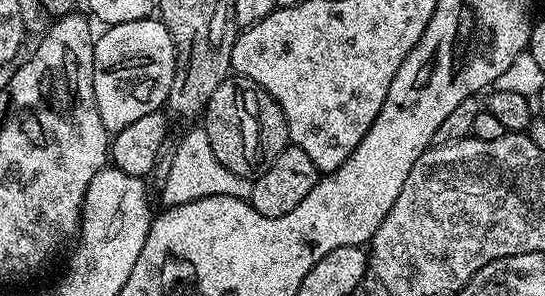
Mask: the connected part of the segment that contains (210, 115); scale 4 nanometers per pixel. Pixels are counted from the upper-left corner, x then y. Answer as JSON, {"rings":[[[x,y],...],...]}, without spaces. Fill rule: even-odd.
{"rings":[[[232,74],[225,81],[221,81],[217,89],[213,89],[213,97],[209,97],[207,106],[201,112],[201,126],[208,134],[213,153],[221,165],[237,175],[262,175],[273,165],[275,158],[289,146],[287,122],[279,102],[264,87],[258,87],[252,79],[245,79],[241,75]]]}

